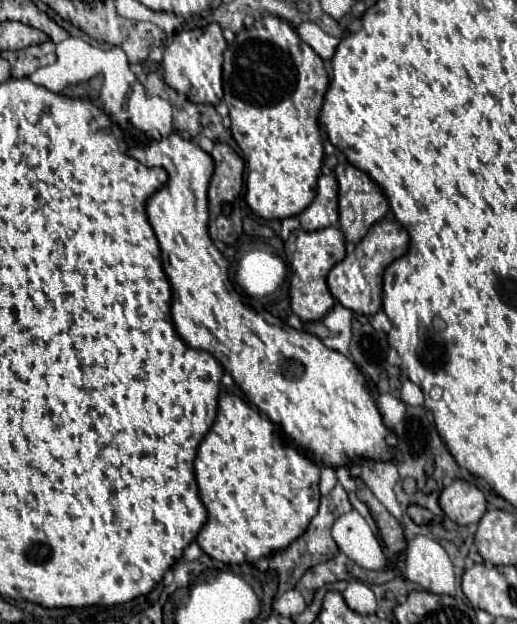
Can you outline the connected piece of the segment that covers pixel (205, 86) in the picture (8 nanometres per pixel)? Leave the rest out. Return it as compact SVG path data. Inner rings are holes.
M211 23L207 29L179 31L175 33L171 45L165 47L163 57L163 79L169 87L179 93L185 93L191 103L217 105L223 101L223 51L227 49L227 41L217 23Z

